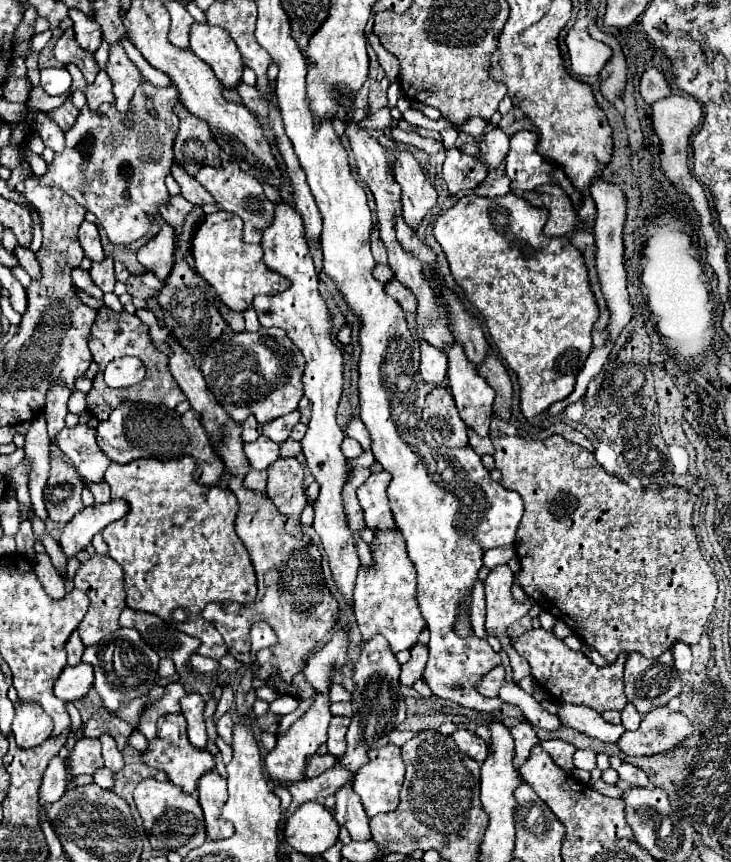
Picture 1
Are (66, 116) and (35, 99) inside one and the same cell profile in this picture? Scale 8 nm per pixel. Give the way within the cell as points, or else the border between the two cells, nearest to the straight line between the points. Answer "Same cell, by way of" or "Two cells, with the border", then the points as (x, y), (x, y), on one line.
Two cells, with the border (45, 111), (50, 111), (54, 108), (57, 108), (58, 106), (61, 106), (61, 103), (64, 103), (64, 100), (67, 98), (68, 95)

